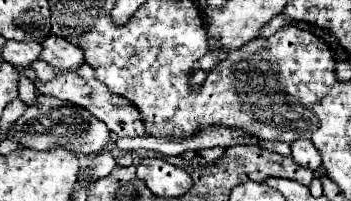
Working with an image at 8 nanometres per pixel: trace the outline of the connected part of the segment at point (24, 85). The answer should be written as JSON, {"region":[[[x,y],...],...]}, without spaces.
{"region":[[[21,76],[19,80],[19,98],[23,100],[25,106],[31,106],[35,100],[37,100],[37,92],[35,92],[35,86],[31,84],[29,78]]]}

